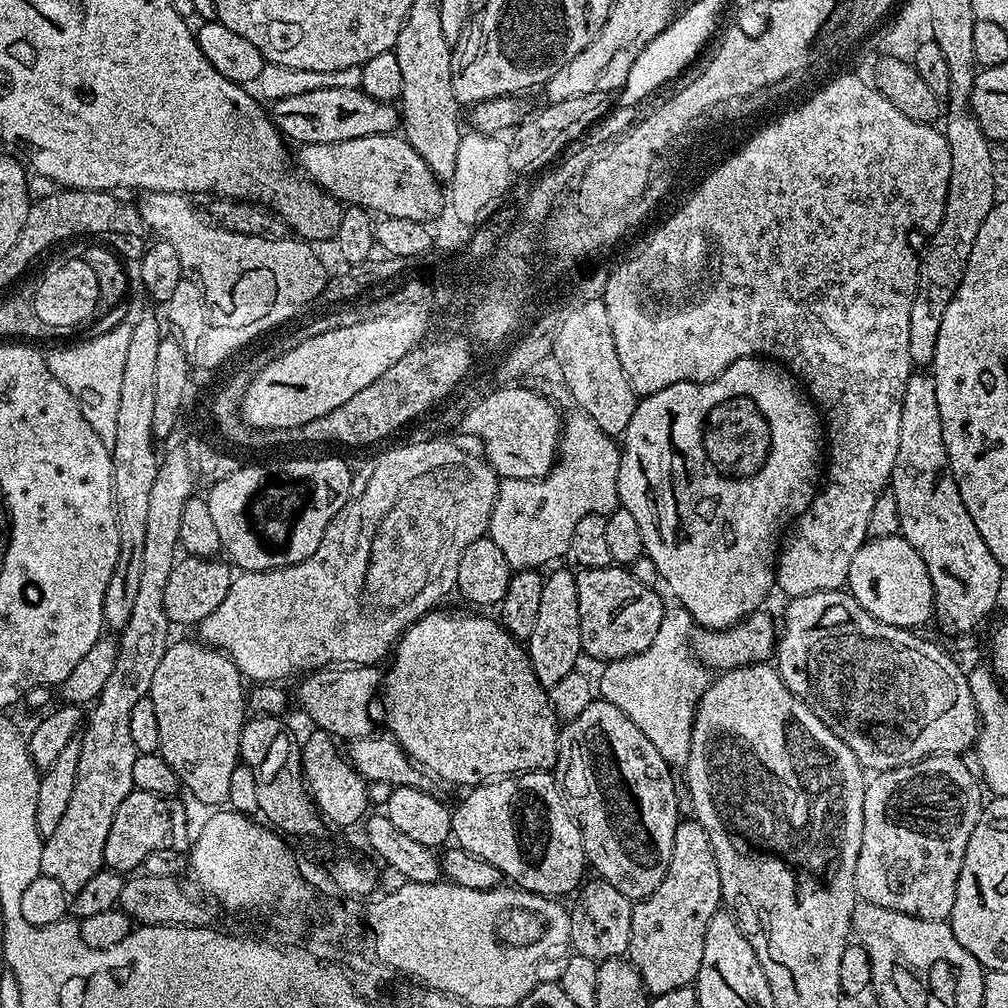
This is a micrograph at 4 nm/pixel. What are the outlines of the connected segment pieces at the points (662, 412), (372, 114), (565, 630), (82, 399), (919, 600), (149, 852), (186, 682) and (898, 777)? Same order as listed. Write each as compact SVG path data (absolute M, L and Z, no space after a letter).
M747 356L734 362L725 372L718 374L712 380L707 380L704 384L678 382L674 386L666 386L666 390L658 390L654 394L643 397L637 403L634 418L630 418L630 426L622 437L616 495L619 507L630 510L630 514L634 514L638 527L642 529L644 551L657 566L660 580L664 584L668 583L669 590L676 595L675 603L686 609L701 629L724 629L757 611L763 605L760 603L767 598L768 591L773 591L778 549L782 544L780 531L783 530L784 524L791 525L807 508L812 507L812 499L816 497L821 480L821 413L802 391L801 385L783 367L777 366L768 358Z
M361 87L306 90L306 94L294 94L294 98L275 101L271 105L270 115L276 121L280 135L289 141L297 140L300 146L386 136L395 133L398 128L397 105L370 98Z
M560 568L557 572L544 576L542 598L538 598L538 619L534 630L528 635L526 651L534 674L542 687L550 689L554 682L566 678L576 667L576 659L581 659L580 627L578 627L578 586L576 577L570 571Z
M116 324L109 332L101 336L92 336L81 344L72 344L69 348L56 348L47 353L48 368L70 390L78 402L86 422L94 426L98 438L109 450L114 446L114 434L117 429L118 398L121 397L122 372L126 363L126 350L129 349L133 325Z
M901 535L865 540L863 546L858 550L858 554L854 554L854 558L850 562L846 588L874 618L878 618L890 626L920 630L927 620L933 619L932 583L930 574L926 570L926 562L922 562L918 550L914 550L914 546L910 546L910 542L906 542Z
M133 790L130 795L126 798L126 802L122 802L122 806L118 806L118 814L114 814L114 822L110 826L110 834L106 834L106 850L104 851L104 868L119 872L121 874L132 874L137 871L136 868L139 866L143 860L148 860L151 858L155 852L164 852L167 848L172 848L175 846L176 843L187 845L190 840L190 832L188 836L188 816L186 813L183 812L180 808L175 808L174 805L171 804L171 799L165 798L163 795L154 792L141 792L137 790Z
M180 640L169 643L166 654L162 654L162 662L158 662L158 670L154 670L154 682L150 682L148 695L154 702L154 711L158 717L158 742L160 743L159 756L164 759L176 775L179 783L185 788L188 787L198 799L204 804L216 804L212 806L224 806L229 803L228 795L230 794L230 778L233 775L234 768L241 763L240 758L240 735L244 729L246 713L244 713L244 704L246 708L246 688L244 692L245 681L242 679L240 671L234 666L234 662L219 652L216 648L210 648L203 642L192 640Z
M951 752L875 773L864 786L862 850L856 867L857 897L863 903L886 906L923 920L947 921L954 910L954 894L962 858L966 858L966 842L970 842L970 834L980 821L980 788L982 792L977 776L970 774L963 759Z

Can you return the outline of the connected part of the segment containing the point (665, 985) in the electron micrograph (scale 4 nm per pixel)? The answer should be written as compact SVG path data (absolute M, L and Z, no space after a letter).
M695 818L681 819L674 834L674 854L670 858L666 878L658 882L649 896L635 901L632 906L630 946L626 956L640 975L645 992L652 996L661 996L670 990L695 985L696 975L702 966L702 946L706 946L706 926L710 926L710 918L714 918L714 914L721 911L721 908L718 862L710 846L710 834L706 834L704 827Z

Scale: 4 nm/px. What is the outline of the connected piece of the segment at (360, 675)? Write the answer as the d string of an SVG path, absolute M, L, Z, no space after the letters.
M344 666L339 670L309 672L297 690L296 696L304 712L315 727L333 738L347 742L359 736L373 735L372 699L377 699L382 688L382 672L376 666Z

